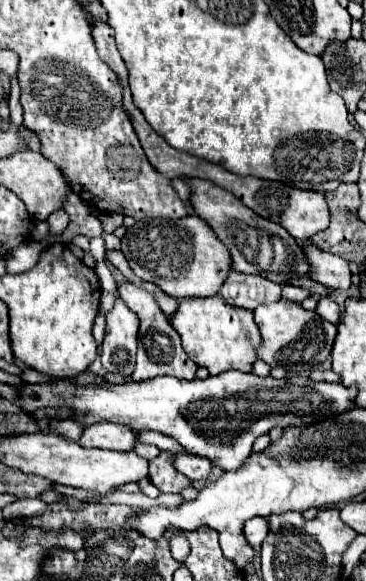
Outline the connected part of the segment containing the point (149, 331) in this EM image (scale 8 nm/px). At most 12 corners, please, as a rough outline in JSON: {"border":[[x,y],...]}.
{"border":[[118,288],[140,318],[132,380],[194,380],[178,332],[152,294]]}

